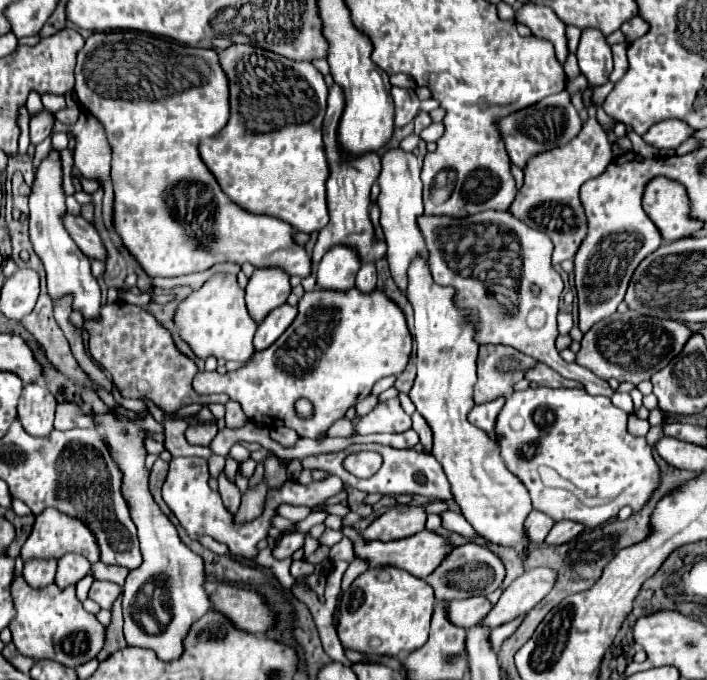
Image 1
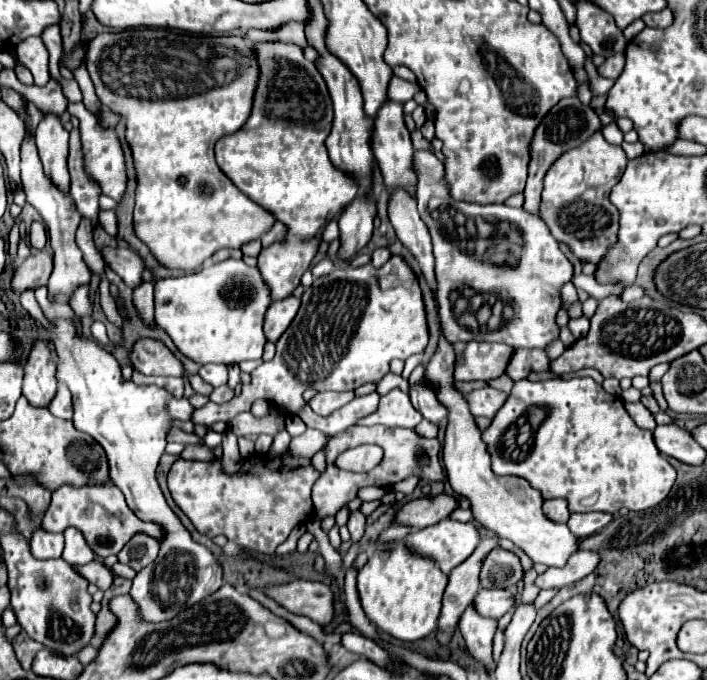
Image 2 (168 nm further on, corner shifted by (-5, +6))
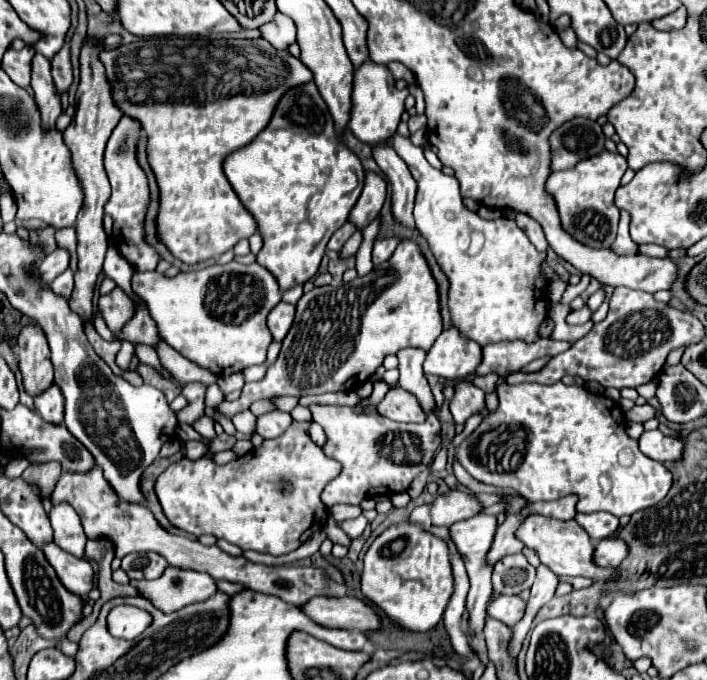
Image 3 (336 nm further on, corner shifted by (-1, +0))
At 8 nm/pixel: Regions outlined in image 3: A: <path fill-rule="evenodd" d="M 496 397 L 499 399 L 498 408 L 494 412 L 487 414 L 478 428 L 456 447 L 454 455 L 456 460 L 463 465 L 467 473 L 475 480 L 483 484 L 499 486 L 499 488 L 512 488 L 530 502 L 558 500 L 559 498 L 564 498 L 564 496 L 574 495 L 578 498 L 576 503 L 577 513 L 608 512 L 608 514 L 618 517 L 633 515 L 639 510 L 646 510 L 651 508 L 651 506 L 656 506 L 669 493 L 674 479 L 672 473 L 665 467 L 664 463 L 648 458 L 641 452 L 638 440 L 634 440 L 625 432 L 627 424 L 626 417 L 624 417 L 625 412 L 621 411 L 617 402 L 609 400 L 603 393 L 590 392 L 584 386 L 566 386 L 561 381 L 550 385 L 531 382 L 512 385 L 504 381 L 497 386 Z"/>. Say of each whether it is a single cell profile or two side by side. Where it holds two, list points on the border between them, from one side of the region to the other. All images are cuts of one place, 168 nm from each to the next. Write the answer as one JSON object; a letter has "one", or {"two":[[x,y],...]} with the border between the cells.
{"A":"one"}

